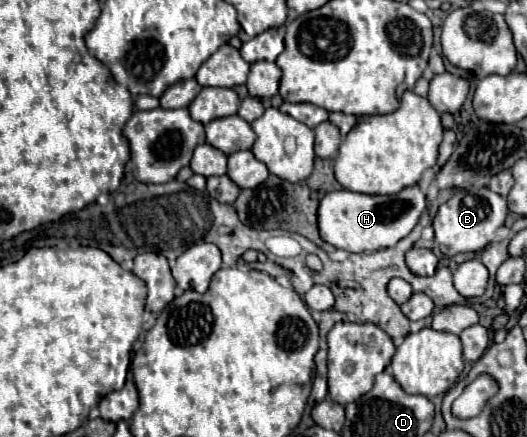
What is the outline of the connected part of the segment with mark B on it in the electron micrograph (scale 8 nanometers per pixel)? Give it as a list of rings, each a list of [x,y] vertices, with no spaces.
[[[470,187],[454,193],[444,205],[440,205],[438,215],[434,217],[434,233],[440,251],[446,257],[454,257],[458,253],[474,253],[482,251],[494,237],[496,229],[504,225],[508,215],[506,199],[488,187]]]

